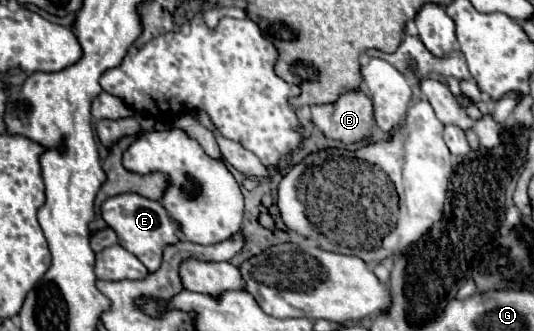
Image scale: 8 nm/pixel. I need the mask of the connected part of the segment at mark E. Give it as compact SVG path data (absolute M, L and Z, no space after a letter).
M122 193L122 195L108 197L102 203L102 219L108 223L108 227L116 231L118 243L130 253L134 253L150 273L158 271L162 263L164 247L180 241L180 225L168 215L162 203L146 199L138 193Z

